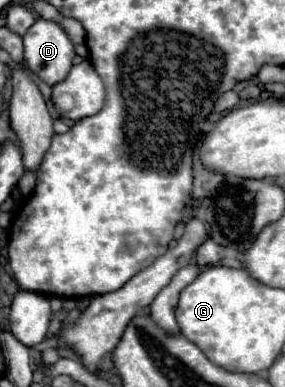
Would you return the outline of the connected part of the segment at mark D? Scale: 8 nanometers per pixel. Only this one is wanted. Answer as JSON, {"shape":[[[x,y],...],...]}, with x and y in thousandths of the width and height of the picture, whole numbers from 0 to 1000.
{"shape":[[[130,49],[81,96],[88,111],[88,163],[102,178],[151,204],[165,220],[200,220],[242,189],[256,168],[256,111],[228,80],[158,49]]]}

